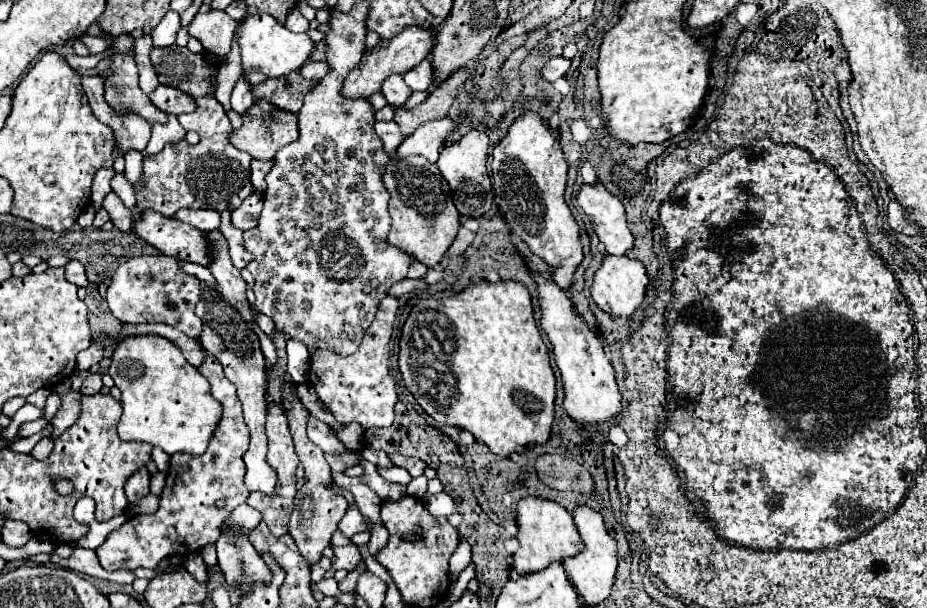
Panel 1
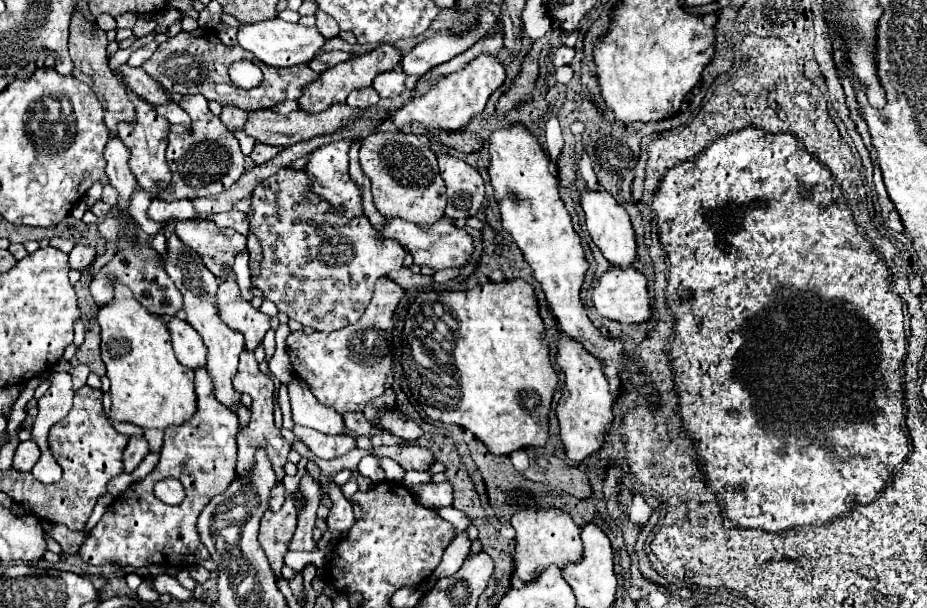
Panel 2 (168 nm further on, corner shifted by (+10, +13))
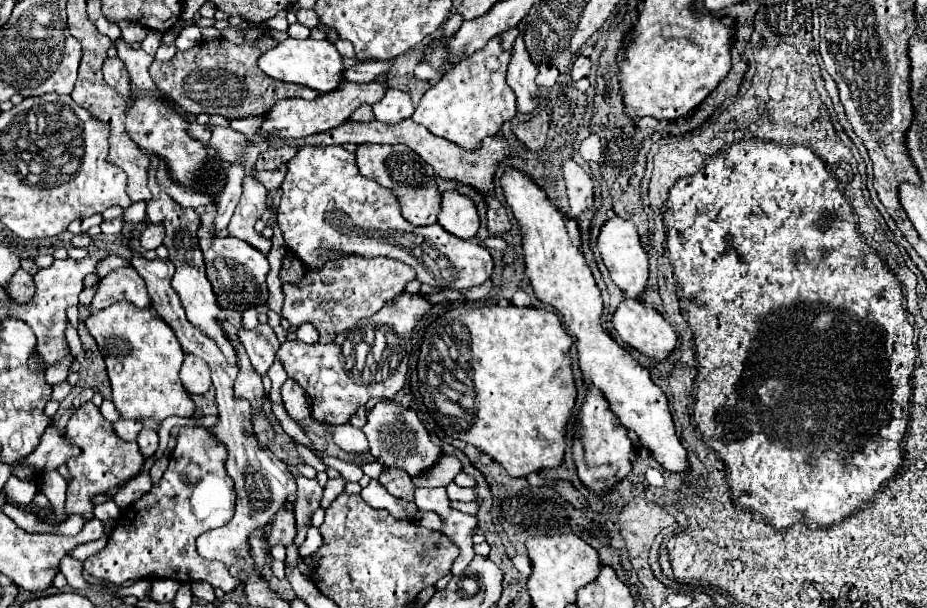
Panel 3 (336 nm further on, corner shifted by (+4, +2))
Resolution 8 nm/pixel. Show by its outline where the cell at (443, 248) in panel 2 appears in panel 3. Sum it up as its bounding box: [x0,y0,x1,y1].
[278,147,492,289]

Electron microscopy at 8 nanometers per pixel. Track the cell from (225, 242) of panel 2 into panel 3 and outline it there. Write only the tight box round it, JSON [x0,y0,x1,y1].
[198,237,268,311]

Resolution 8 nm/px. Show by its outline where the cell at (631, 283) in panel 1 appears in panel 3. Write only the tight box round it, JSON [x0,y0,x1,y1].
[612,299,676,359]

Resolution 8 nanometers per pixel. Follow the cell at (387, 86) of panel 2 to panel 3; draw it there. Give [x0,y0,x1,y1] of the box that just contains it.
[372,89,414,123]

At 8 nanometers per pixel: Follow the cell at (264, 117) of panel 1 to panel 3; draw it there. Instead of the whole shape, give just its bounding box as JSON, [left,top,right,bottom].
[264,119,512,235]

